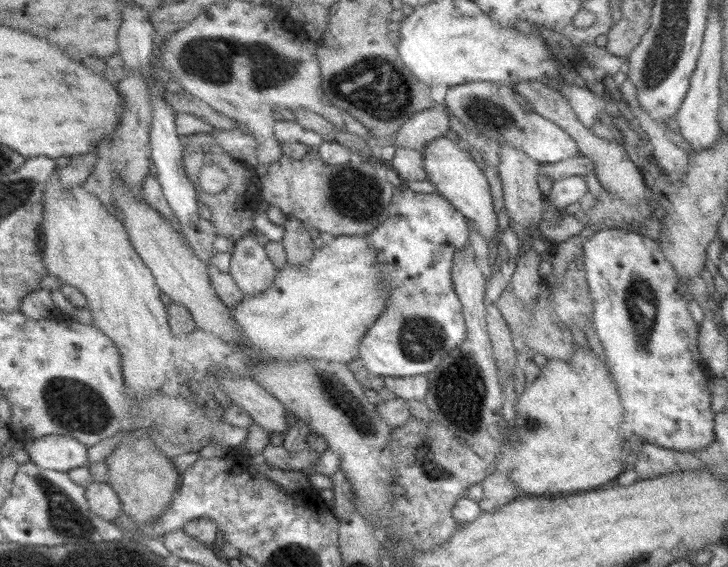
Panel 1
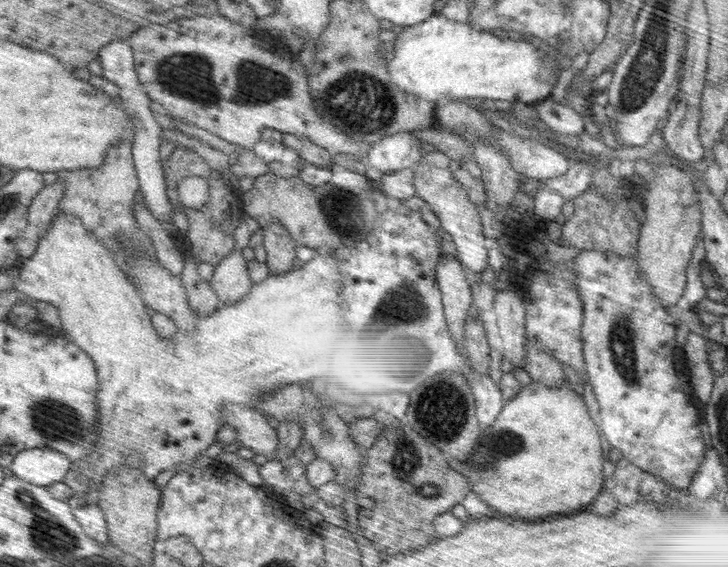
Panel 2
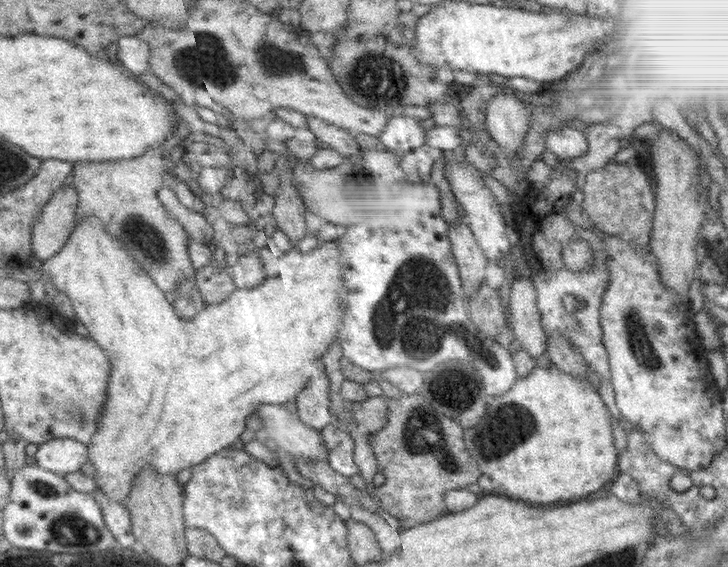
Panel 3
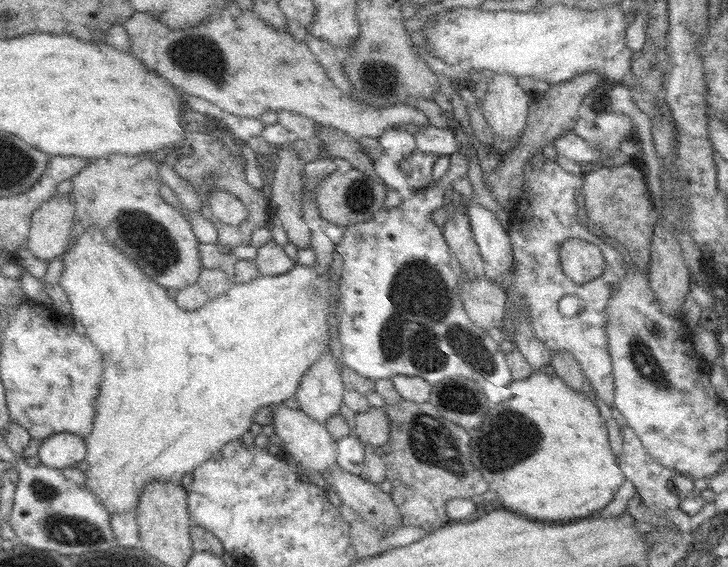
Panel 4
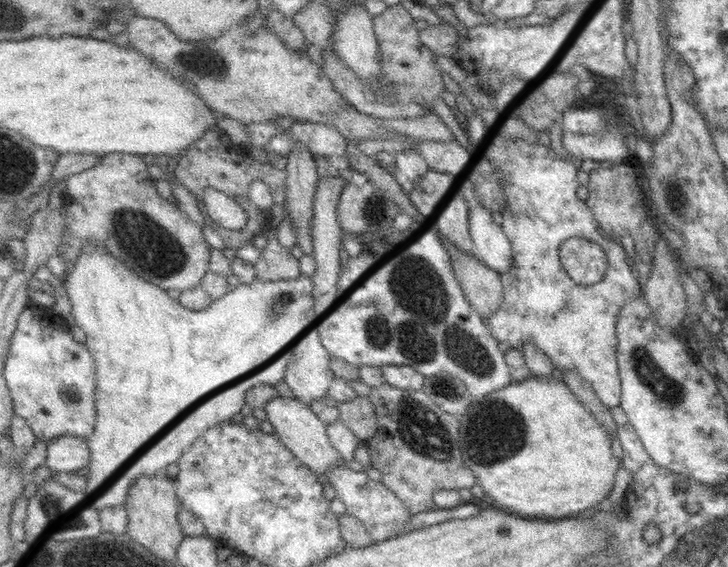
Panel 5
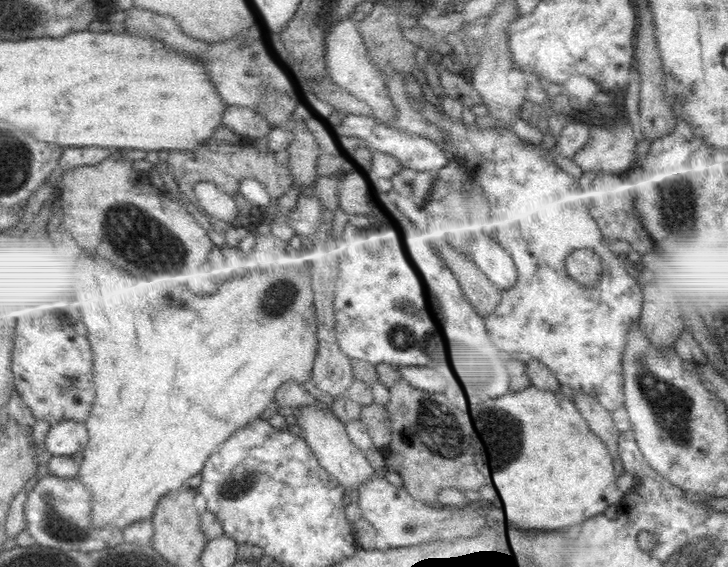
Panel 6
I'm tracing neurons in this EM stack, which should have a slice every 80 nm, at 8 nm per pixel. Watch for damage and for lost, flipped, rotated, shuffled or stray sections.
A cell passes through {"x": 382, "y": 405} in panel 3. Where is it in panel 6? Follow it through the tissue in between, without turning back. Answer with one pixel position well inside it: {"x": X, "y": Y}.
{"x": 375, "y": 418}

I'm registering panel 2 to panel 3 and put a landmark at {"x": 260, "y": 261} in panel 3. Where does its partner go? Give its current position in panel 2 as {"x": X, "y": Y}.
{"x": 240, "y": 271}

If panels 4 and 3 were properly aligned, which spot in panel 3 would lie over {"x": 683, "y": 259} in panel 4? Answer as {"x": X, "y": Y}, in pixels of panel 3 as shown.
{"x": 685, "y": 257}

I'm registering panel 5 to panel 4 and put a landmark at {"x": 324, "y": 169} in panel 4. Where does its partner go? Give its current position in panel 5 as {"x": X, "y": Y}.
{"x": 337, "y": 181}

